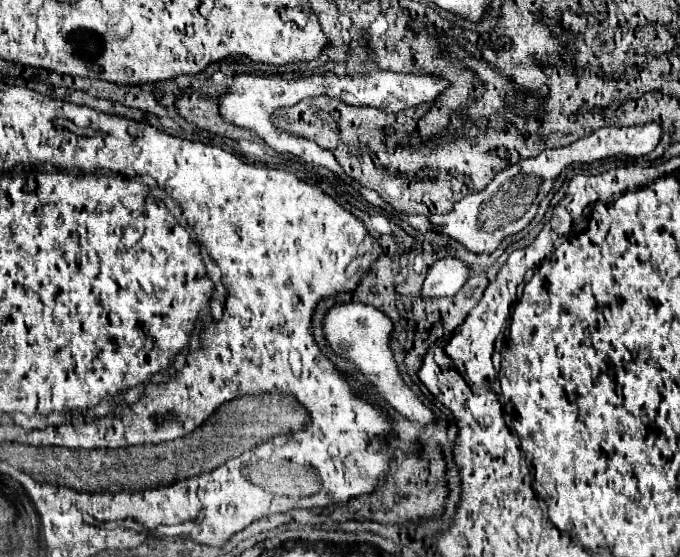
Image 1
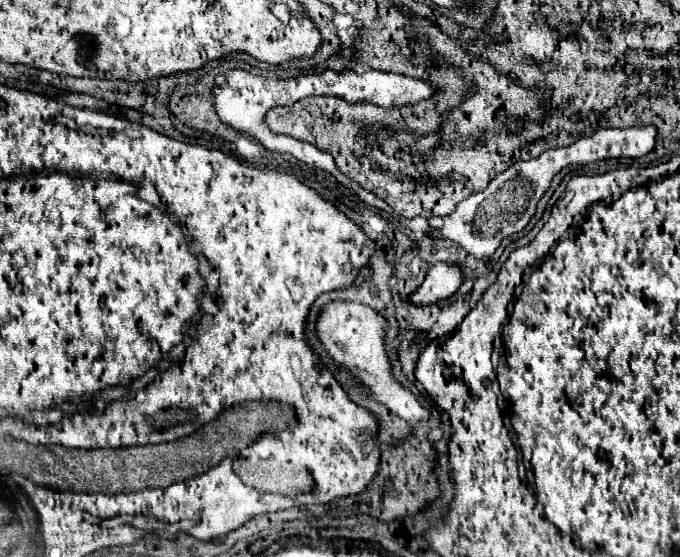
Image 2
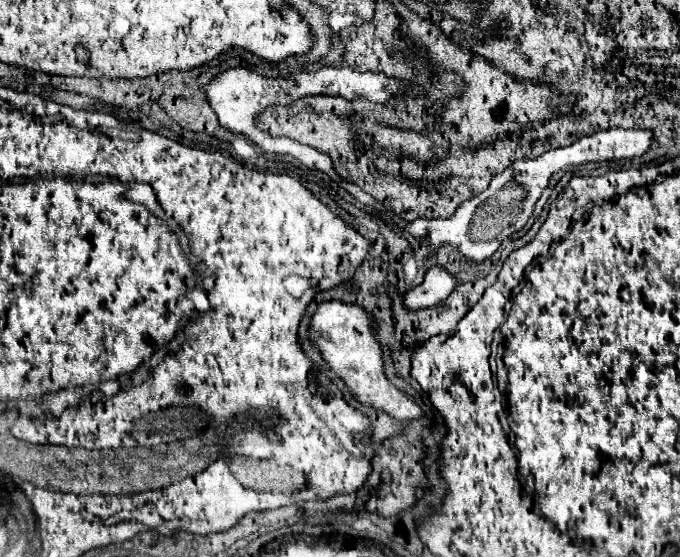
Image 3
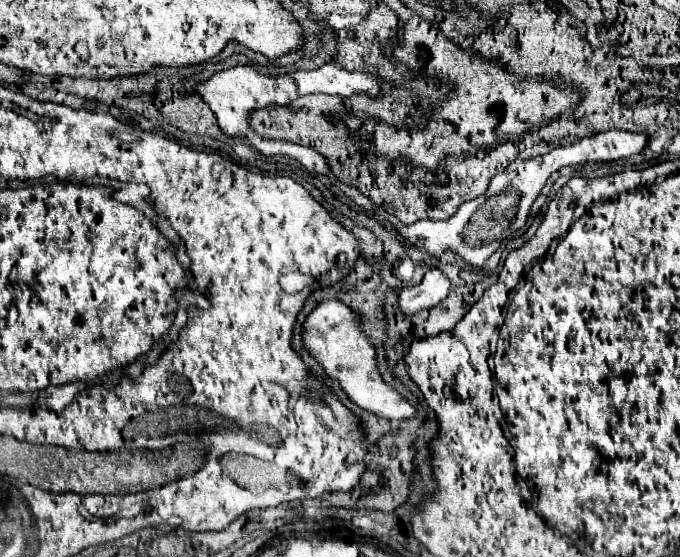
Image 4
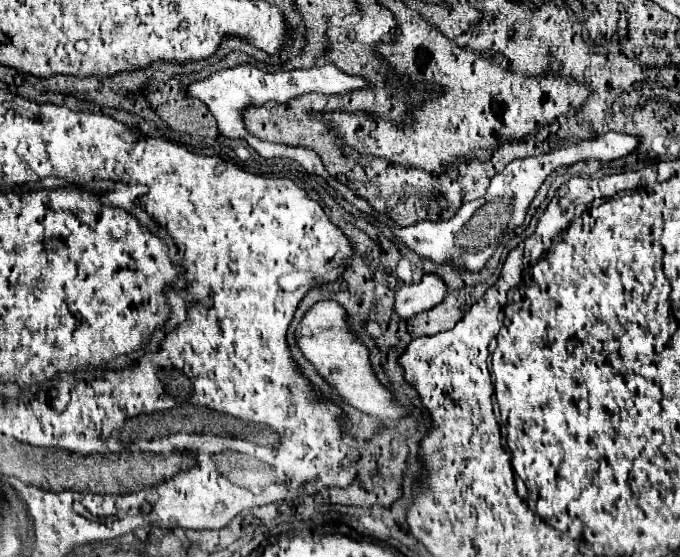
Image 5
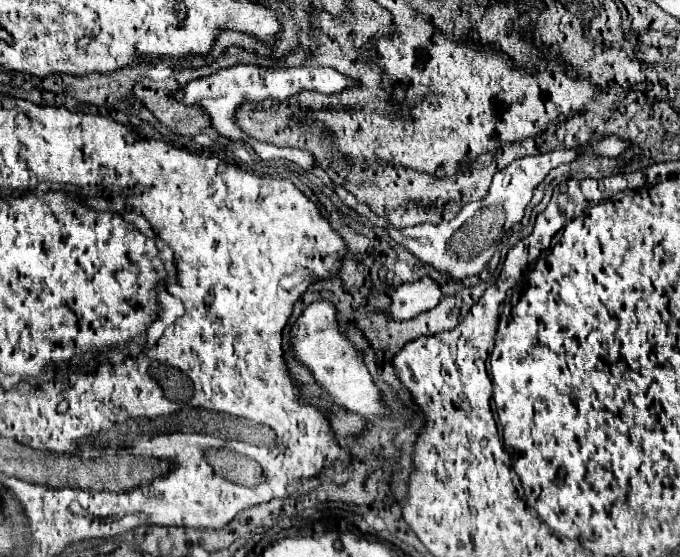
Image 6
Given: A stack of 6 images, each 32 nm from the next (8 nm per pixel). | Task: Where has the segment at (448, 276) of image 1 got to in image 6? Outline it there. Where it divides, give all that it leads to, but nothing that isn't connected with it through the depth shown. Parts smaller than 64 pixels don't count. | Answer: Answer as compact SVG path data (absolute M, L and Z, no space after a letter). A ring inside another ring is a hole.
M428 276L418 282L402 284L392 292L392 304L388 308L388 316L394 320L410 320L420 312L434 308L442 300L440 284Z

